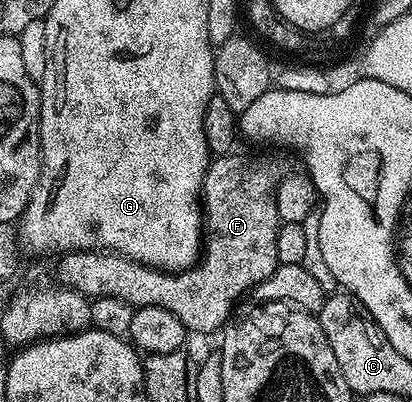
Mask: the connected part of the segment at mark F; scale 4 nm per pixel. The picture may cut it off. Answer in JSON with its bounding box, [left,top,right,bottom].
[55,155,285,334]

